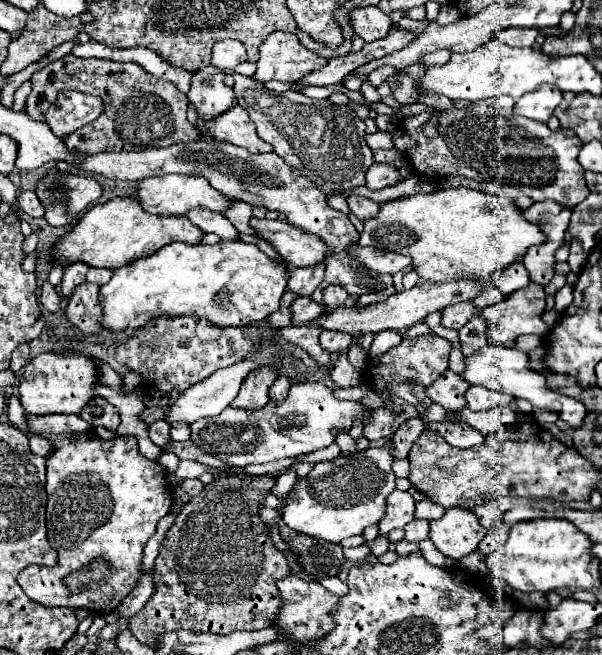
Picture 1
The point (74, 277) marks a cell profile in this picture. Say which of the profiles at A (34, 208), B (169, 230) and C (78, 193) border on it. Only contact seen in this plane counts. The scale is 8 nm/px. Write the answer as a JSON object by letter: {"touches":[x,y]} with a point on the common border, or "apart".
{"A":"apart","B":{"touches":[79,261]},"C":"apart"}

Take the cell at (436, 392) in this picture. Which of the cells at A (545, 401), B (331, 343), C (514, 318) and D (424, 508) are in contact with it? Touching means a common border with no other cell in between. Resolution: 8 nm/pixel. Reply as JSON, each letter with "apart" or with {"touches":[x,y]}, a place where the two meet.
{"A":{"touches":[465,380]},"B":"apart","C":"apart","D":"apart"}

